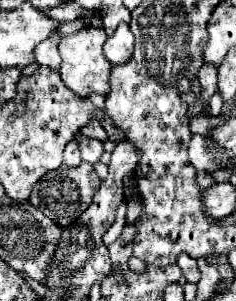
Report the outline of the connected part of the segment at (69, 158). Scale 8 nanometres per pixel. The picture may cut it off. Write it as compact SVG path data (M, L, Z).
M71 140L71 142L65 146L63 162L65 162L65 164L79 164L79 162L81 162L81 154L79 154L79 144L77 144L77 140Z

